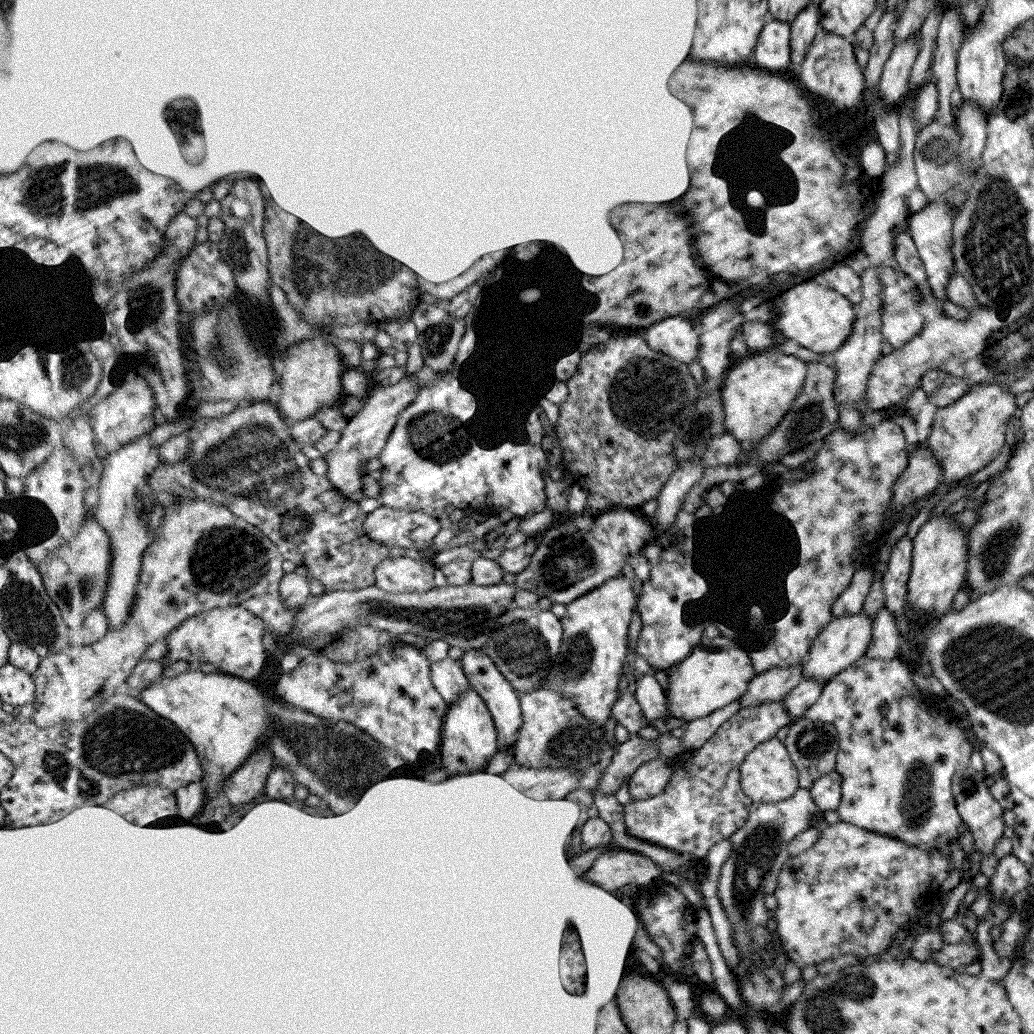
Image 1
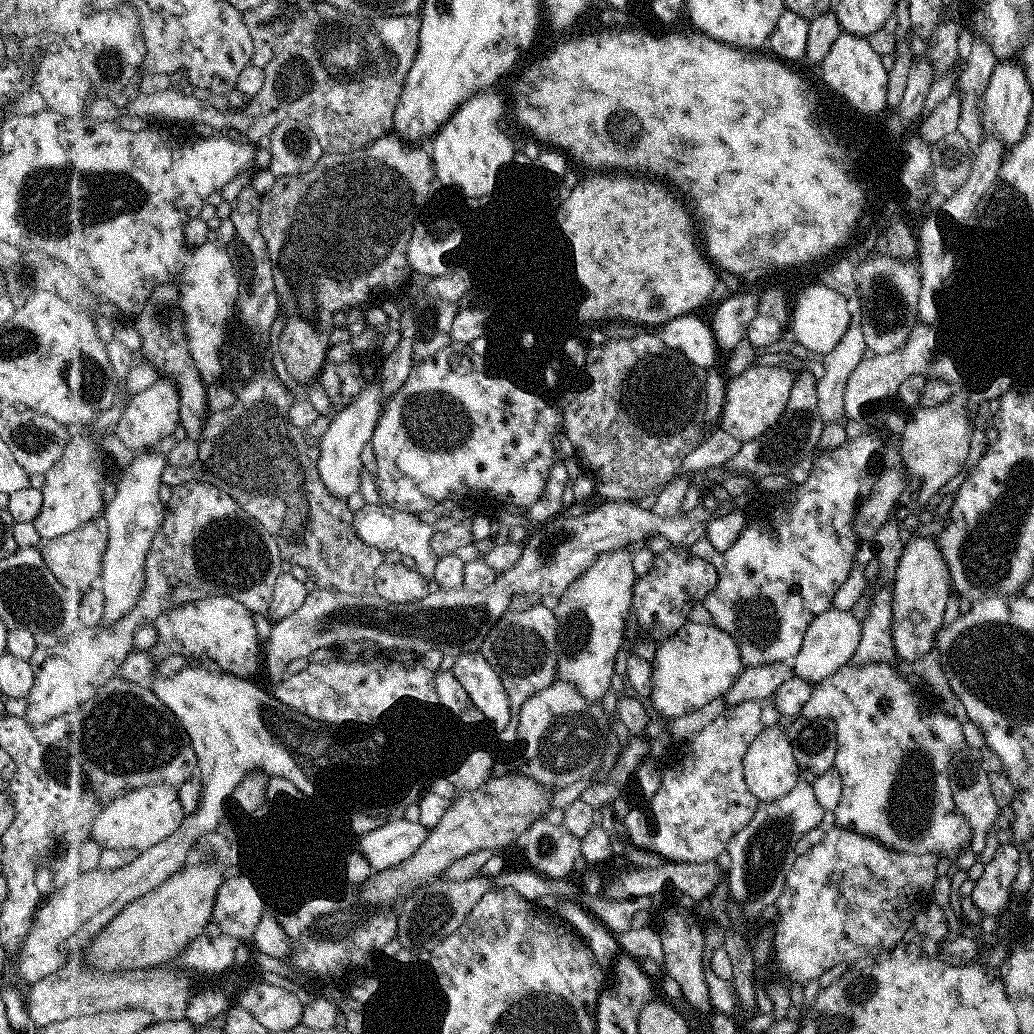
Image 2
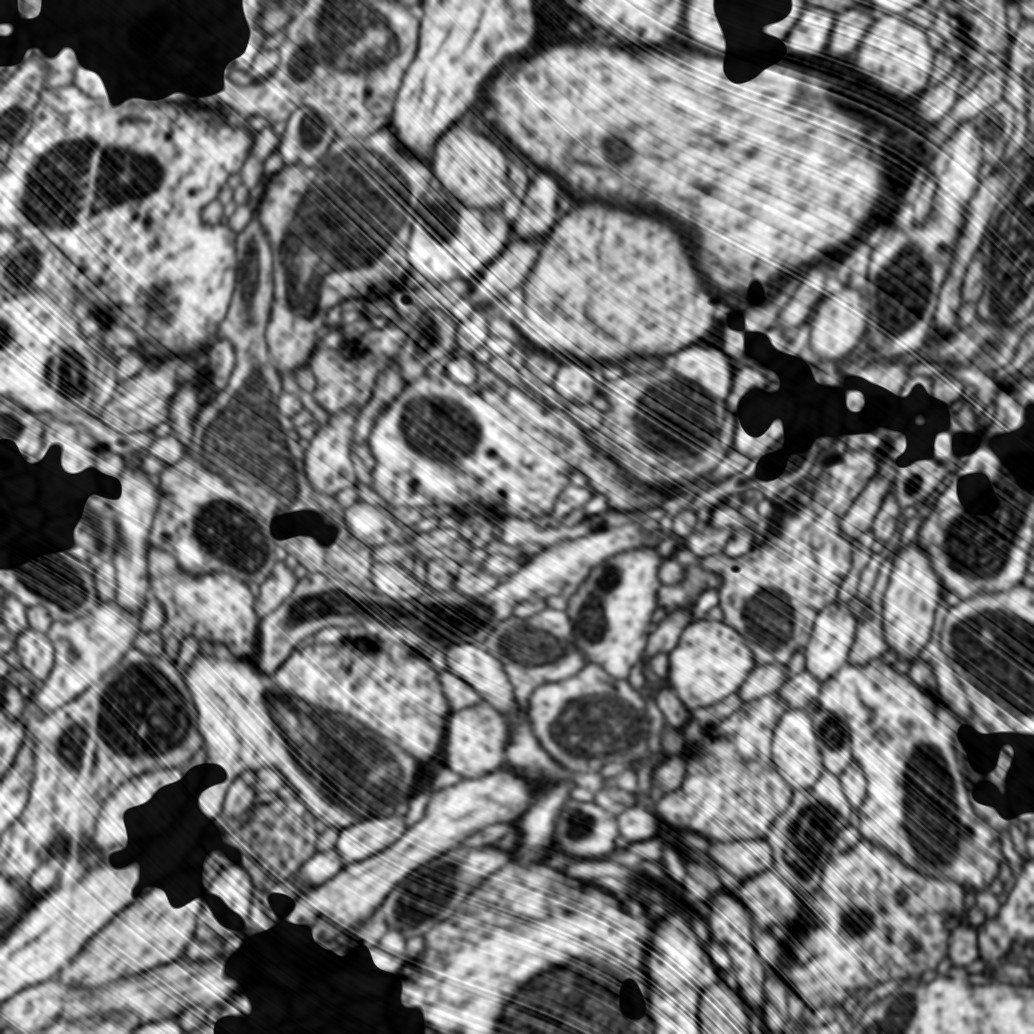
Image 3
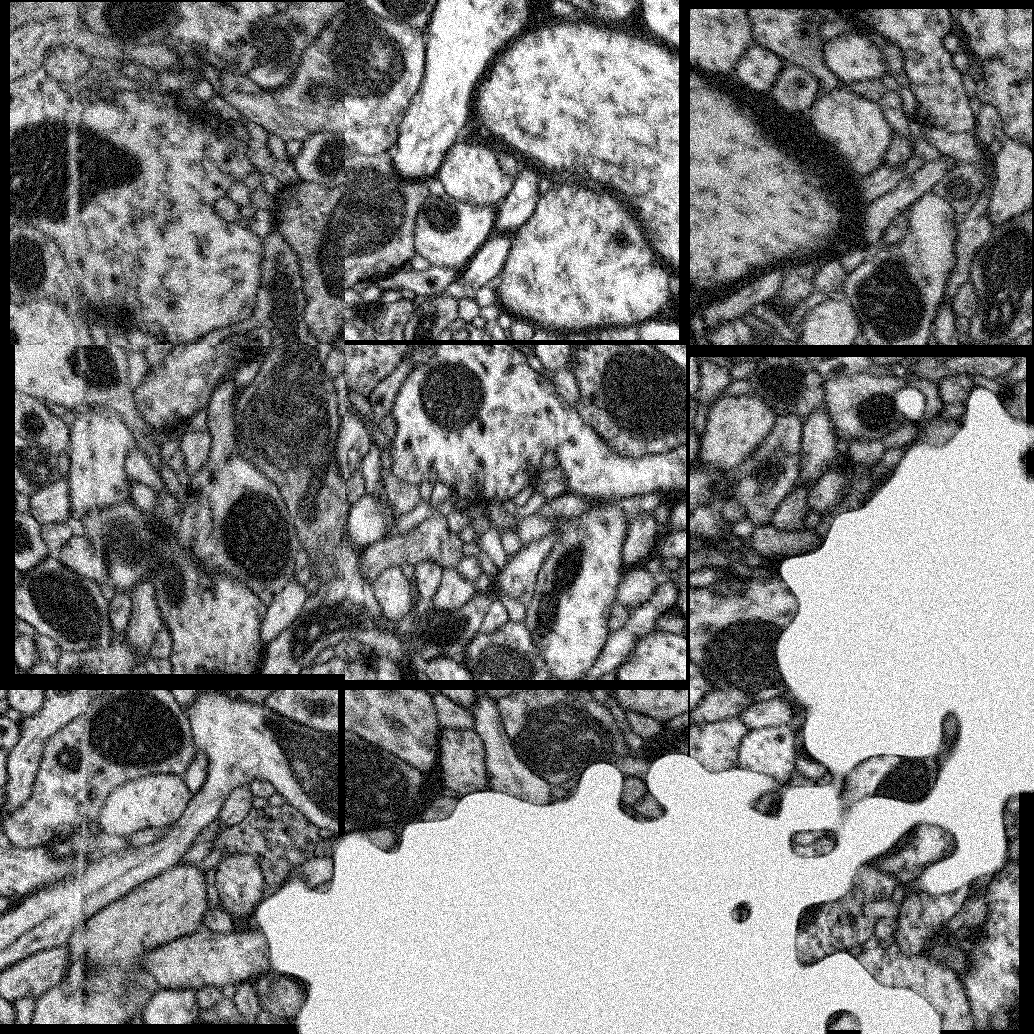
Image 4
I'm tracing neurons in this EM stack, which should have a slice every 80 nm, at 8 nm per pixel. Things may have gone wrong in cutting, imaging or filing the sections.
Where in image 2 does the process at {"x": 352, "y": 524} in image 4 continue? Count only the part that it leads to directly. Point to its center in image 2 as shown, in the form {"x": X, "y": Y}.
{"x": 380, "y": 526}

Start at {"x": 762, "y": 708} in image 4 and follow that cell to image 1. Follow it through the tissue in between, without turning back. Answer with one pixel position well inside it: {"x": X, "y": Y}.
{"x": 802, "y": 698}

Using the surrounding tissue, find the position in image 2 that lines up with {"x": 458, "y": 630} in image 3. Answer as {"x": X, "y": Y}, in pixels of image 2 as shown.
{"x": 465, "y": 636}

